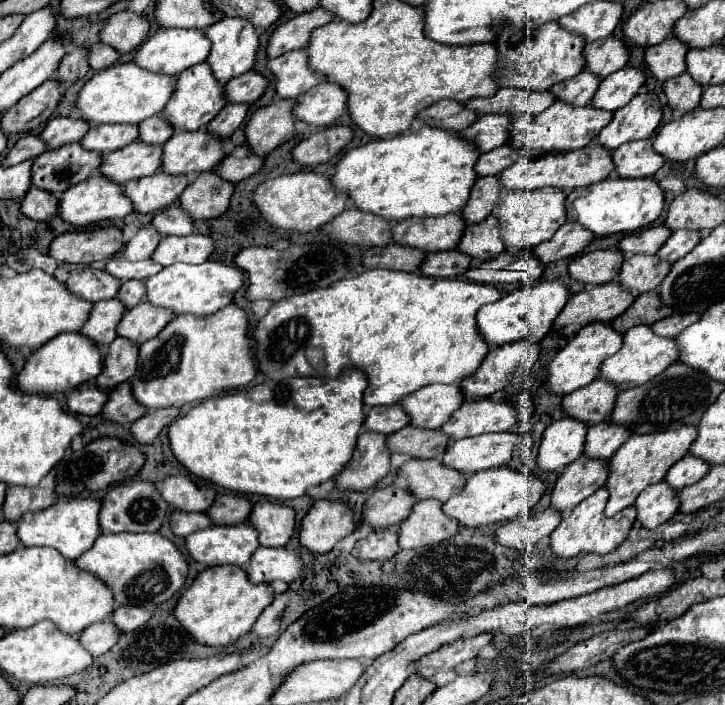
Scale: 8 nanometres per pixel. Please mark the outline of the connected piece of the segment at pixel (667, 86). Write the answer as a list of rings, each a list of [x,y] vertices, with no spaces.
[[[685,72],[663,84],[663,94],[667,98],[667,106],[673,112],[679,110],[681,114],[687,114],[699,106],[701,92],[703,92],[703,88],[699,84],[693,84],[693,80],[689,80],[689,74],[685,74]]]

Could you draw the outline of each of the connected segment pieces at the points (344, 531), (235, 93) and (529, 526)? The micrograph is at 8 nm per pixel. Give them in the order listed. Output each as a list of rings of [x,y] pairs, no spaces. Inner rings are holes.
[[[319,500],[301,520],[299,538],[301,546],[311,554],[327,554],[353,530],[353,514],[345,504]]]
[[[249,70],[249,72],[229,80],[225,84],[223,96],[229,104],[235,104],[235,102],[253,104],[265,92],[265,88],[267,88],[267,80],[261,74]]]
[[[547,508],[545,512],[541,512],[541,516],[515,518],[511,522],[501,524],[495,532],[495,542],[499,542],[505,548],[527,550],[529,546],[535,546],[541,538],[547,538],[559,522],[561,514]]]

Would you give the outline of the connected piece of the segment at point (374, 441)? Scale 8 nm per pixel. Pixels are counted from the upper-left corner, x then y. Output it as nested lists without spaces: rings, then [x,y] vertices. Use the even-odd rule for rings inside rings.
[[[363,432],[357,440],[357,448],[353,452],[351,462],[335,476],[335,486],[339,490],[353,490],[353,492],[363,492],[373,488],[389,470],[389,450],[385,448],[385,436],[375,434],[375,432]]]

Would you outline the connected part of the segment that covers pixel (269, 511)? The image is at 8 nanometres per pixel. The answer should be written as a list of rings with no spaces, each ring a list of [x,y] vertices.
[[[267,500],[255,502],[249,524],[259,534],[259,544],[269,548],[285,546],[295,530],[295,512],[287,506],[271,504]]]

